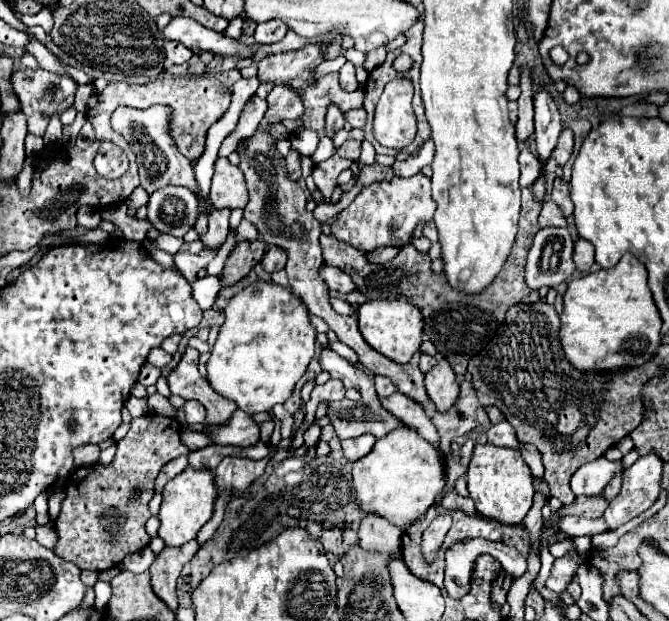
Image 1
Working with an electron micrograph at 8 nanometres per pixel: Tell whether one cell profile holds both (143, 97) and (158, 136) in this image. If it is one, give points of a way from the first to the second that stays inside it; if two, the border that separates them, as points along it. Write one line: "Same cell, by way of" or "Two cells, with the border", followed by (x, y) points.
Two cells, with the border (118, 108), (147, 109), (154, 105), (169, 107), (171, 111), (169, 130), (176, 147), (181, 153)

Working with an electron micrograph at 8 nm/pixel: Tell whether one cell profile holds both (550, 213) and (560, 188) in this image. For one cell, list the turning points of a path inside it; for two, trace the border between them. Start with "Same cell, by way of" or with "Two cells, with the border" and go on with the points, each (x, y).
Two cells, with the border (552, 199), (561, 207), (561, 210), (563, 211), (563, 214), (566, 217)

